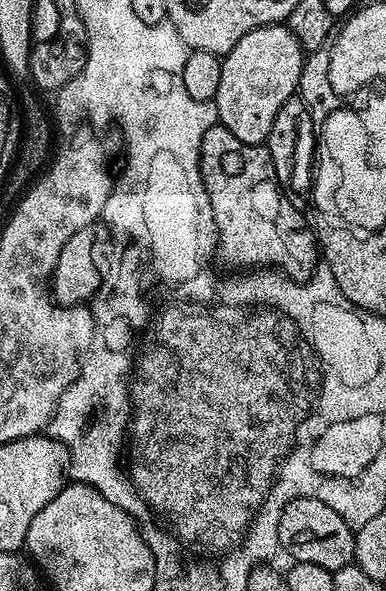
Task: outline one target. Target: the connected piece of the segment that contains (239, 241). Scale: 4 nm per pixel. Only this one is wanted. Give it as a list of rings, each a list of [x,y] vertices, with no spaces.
[[[219,124],[211,126],[206,136],[202,136],[200,175],[210,196],[210,208],[214,208],[218,258],[226,265],[241,266],[248,271],[253,268],[275,268],[297,280],[307,280],[315,274],[318,265],[317,231],[315,234],[308,227],[303,212],[280,191],[283,190],[282,184],[276,179],[267,145],[251,146],[238,140],[238,136],[231,134],[226,127]]]

